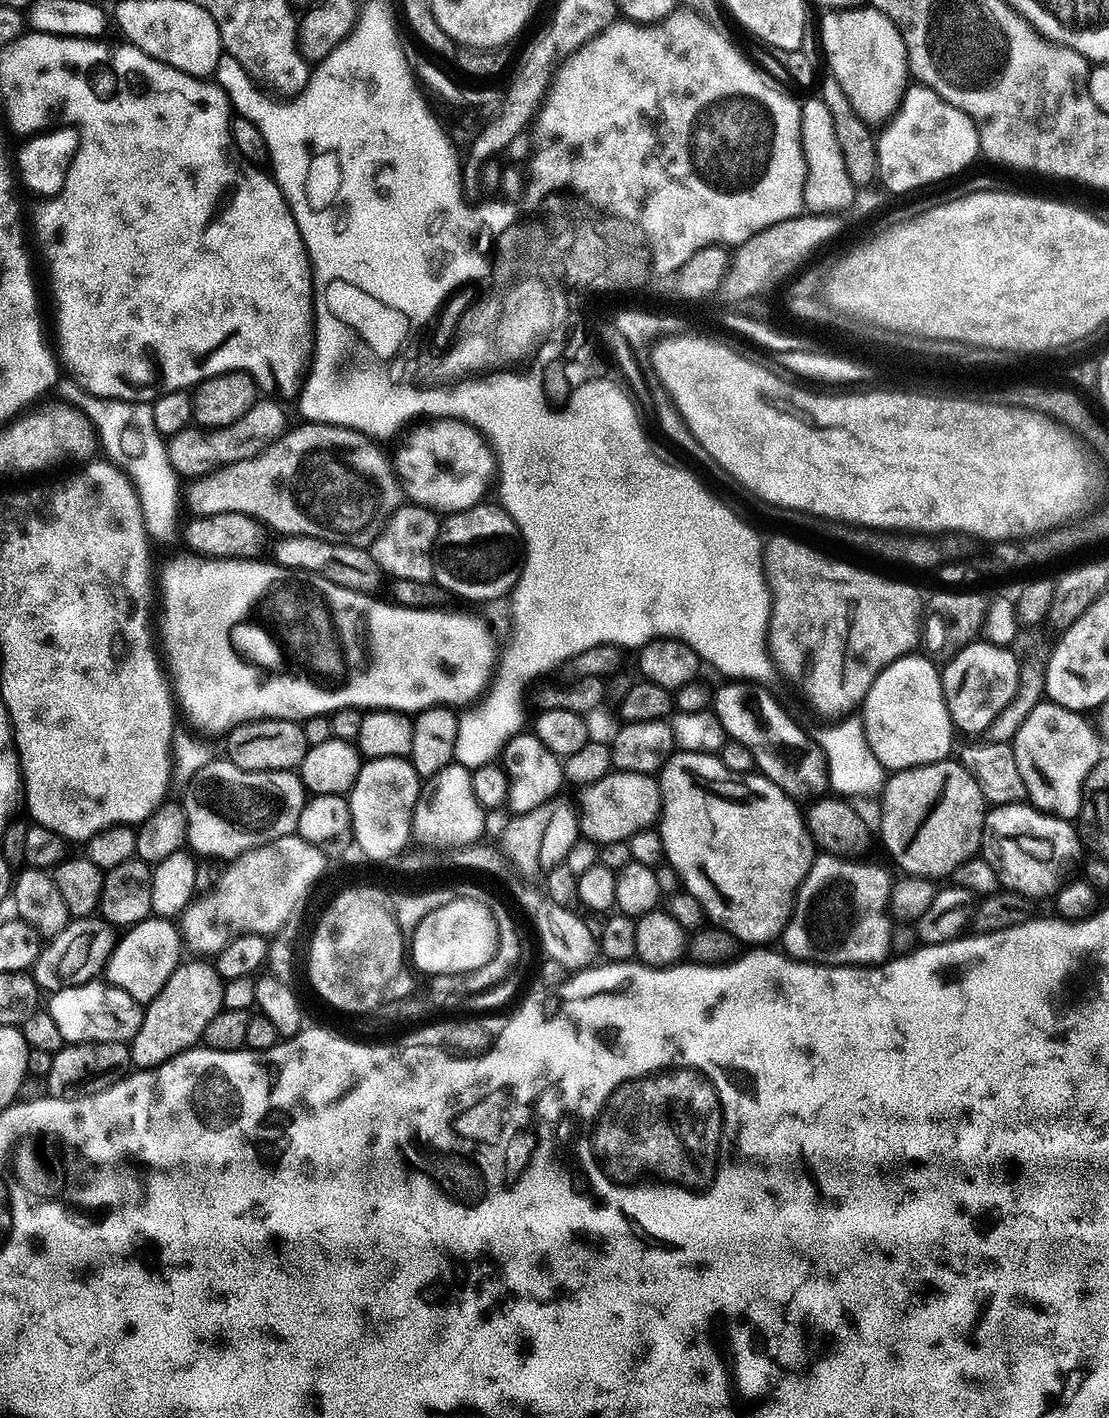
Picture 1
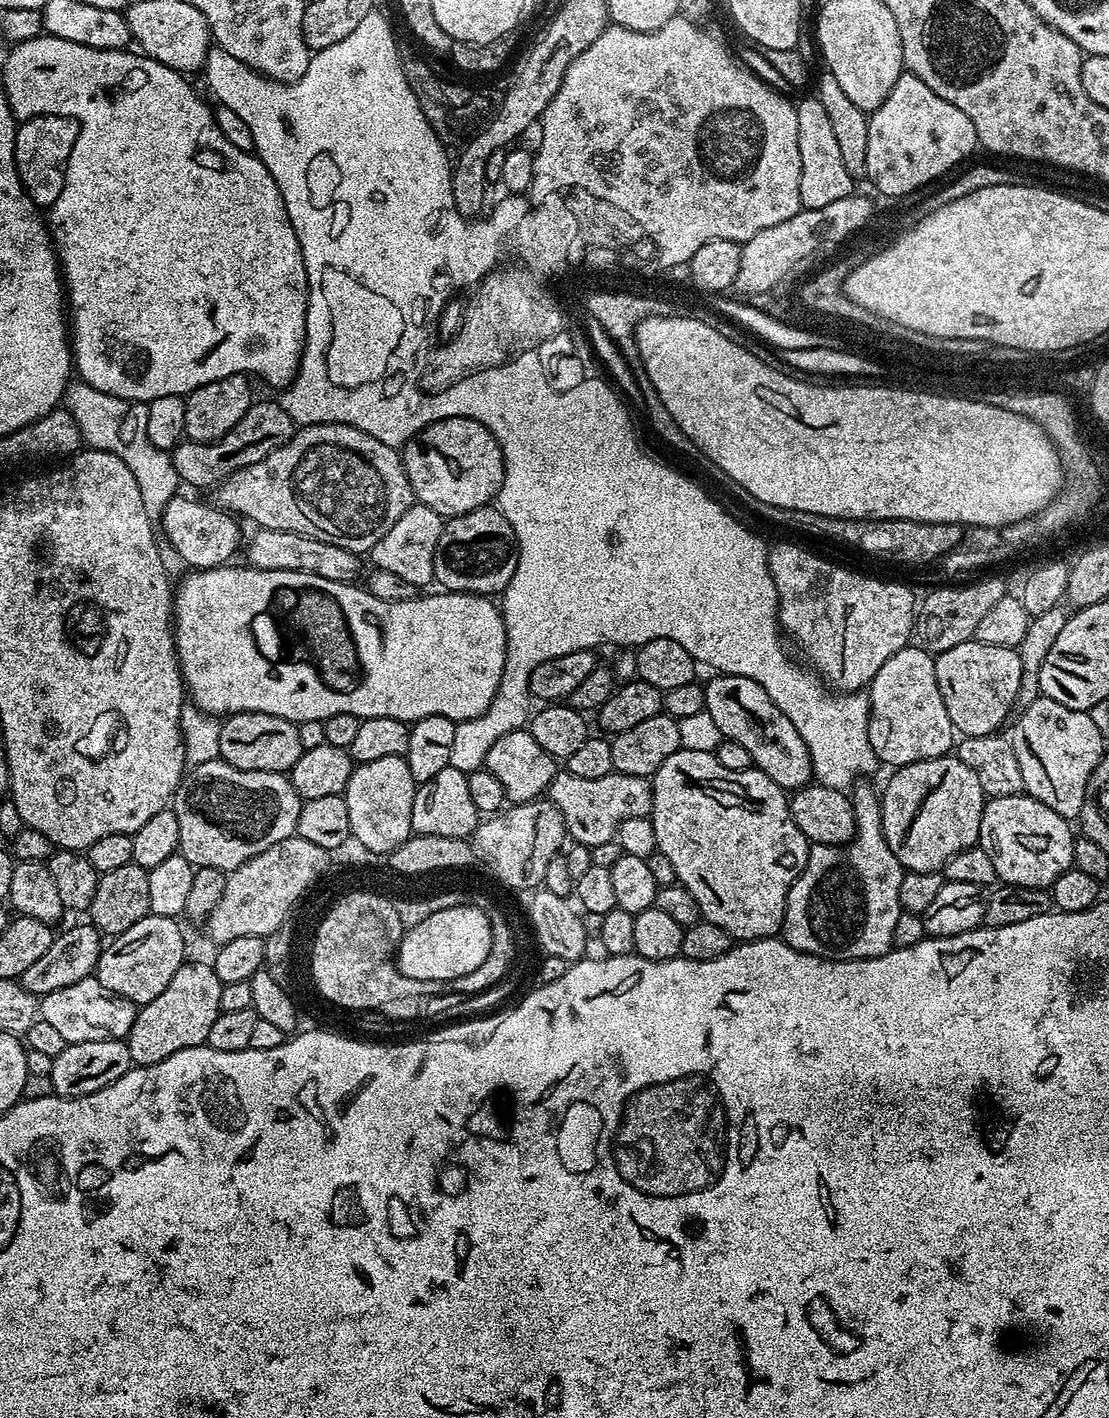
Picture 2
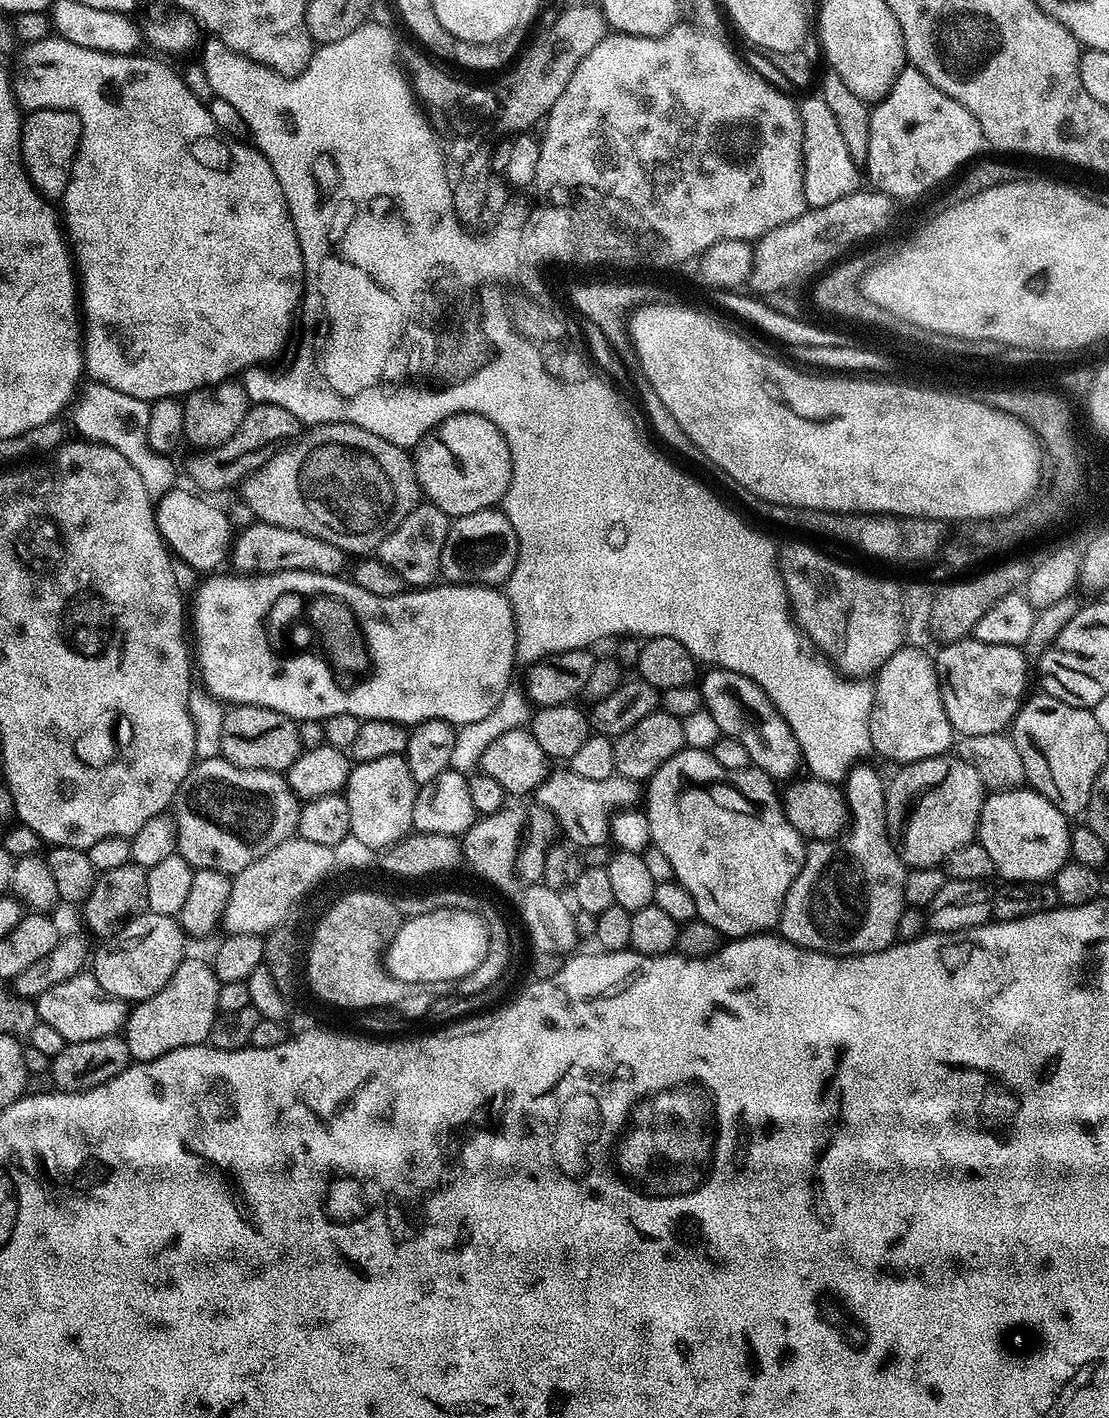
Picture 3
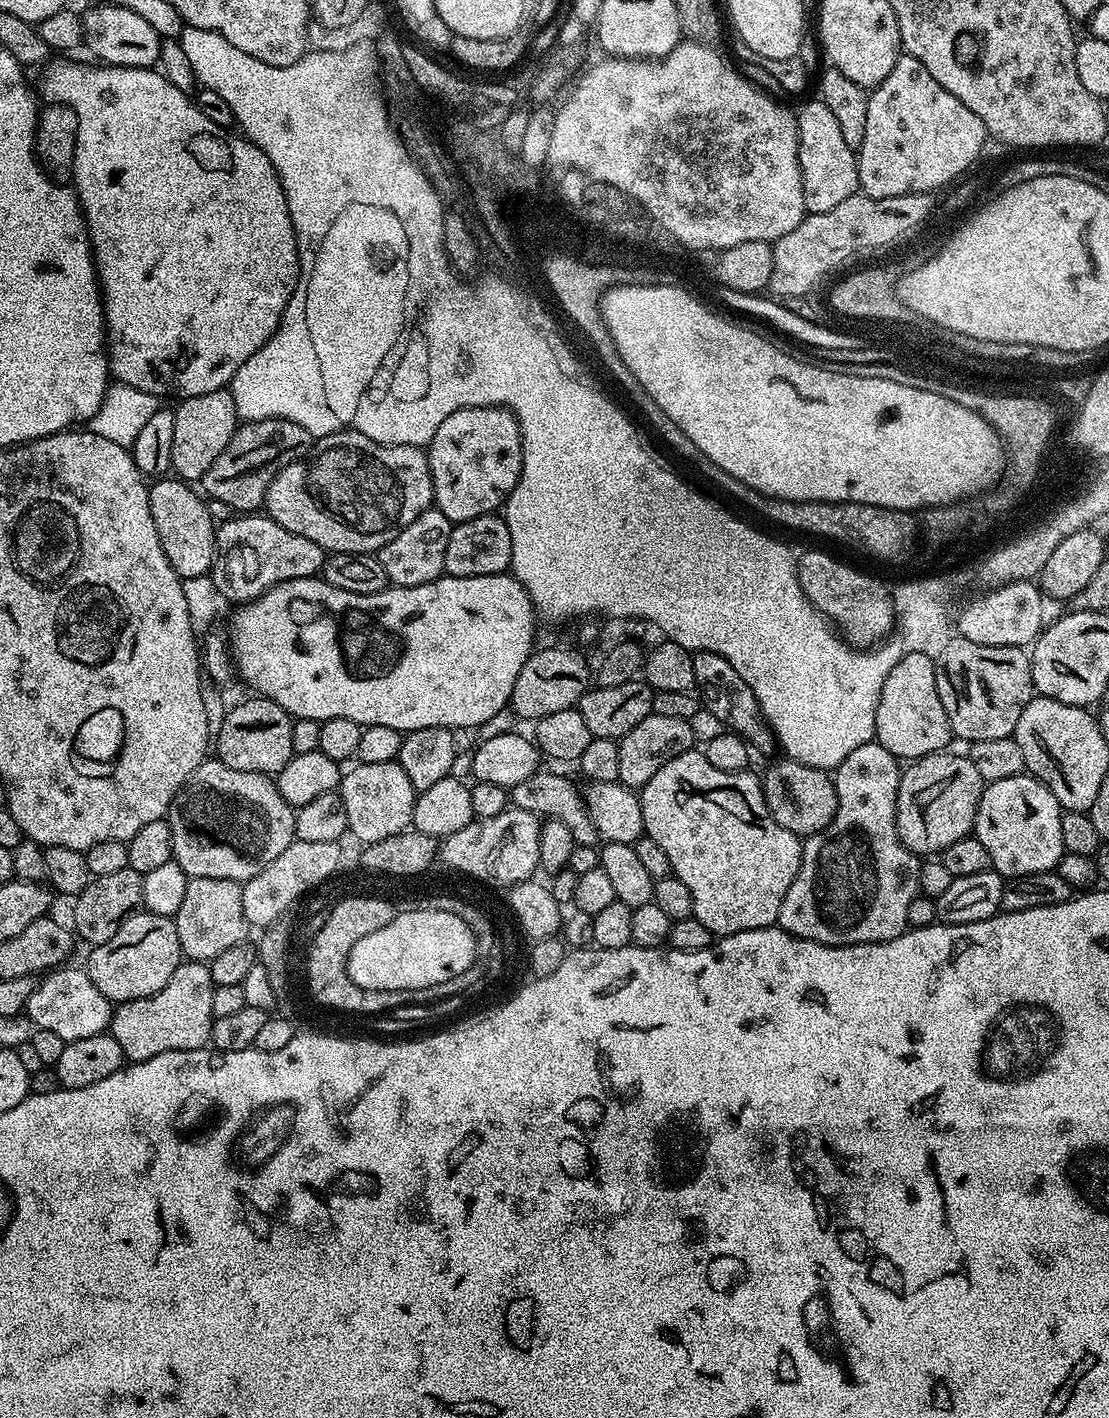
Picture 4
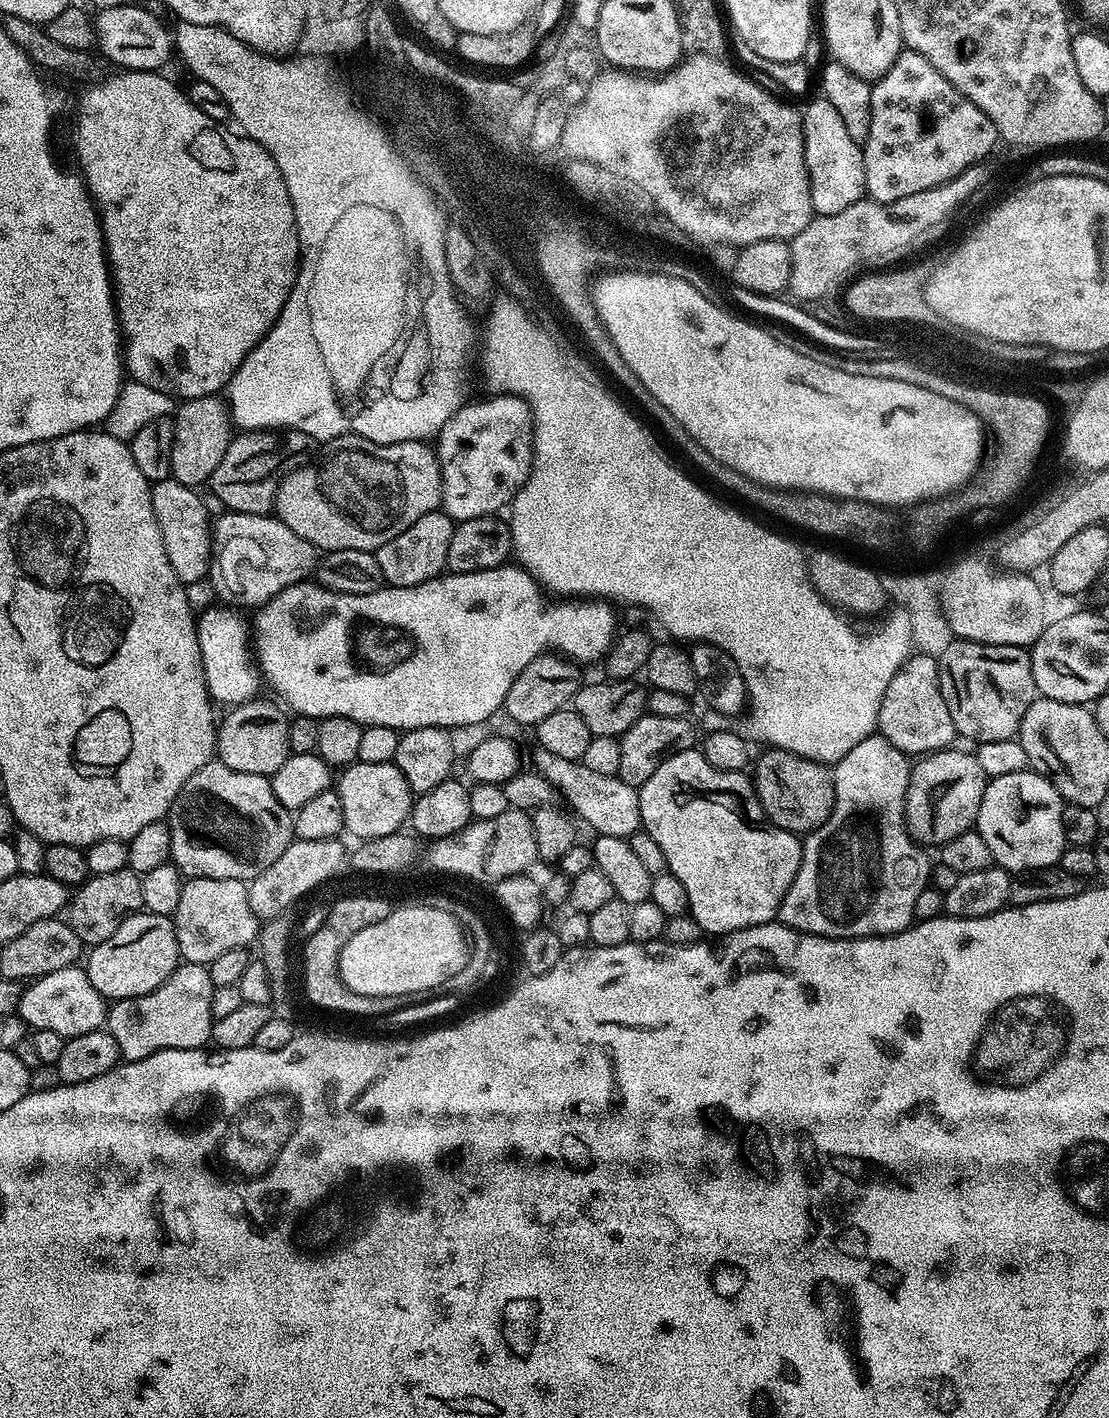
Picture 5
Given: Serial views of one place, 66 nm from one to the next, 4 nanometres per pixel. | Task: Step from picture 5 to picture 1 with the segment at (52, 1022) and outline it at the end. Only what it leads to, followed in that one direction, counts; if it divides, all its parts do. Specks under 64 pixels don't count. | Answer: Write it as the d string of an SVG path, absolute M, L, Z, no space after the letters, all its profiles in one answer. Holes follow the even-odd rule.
M97 978L88 984L63 986L51 993L52 1001L47 1001L46 1010L58 1026L62 1038L70 1044L89 1044L90 1042L131 1042L142 1026L144 1008L126 990L118 990L113 984Z

